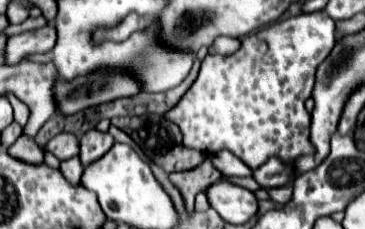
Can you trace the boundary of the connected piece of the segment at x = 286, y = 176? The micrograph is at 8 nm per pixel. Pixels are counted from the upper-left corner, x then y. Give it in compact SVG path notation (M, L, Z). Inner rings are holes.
M272 157L254 171L254 179L260 187L272 189L286 185L290 181L290 173L292 173L292 165L284 165L280 159Z

